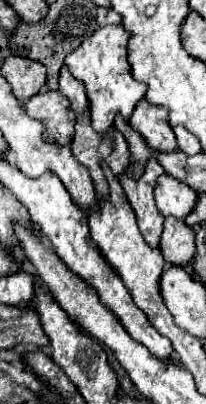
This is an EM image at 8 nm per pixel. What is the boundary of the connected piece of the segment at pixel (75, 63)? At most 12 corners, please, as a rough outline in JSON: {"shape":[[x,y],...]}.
{"shape":[[98,29],[66,57],[100,135],[144,99],[128,31]]}

